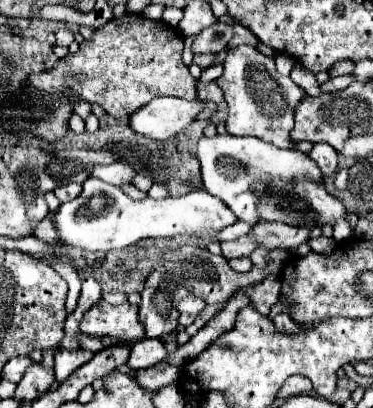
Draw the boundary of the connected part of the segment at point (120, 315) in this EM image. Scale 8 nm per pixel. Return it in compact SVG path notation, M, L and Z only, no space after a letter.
M99 299L87 313L83 315L79 329L85 335L111 335L111 337L129 337L131 341L139 341L145 337L143 325L137 319L137 305L111 305Z

